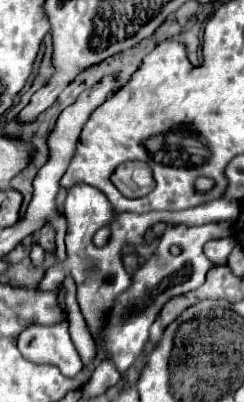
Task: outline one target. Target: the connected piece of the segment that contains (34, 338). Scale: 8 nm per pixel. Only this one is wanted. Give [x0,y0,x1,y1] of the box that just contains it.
[19,322,79,378]

